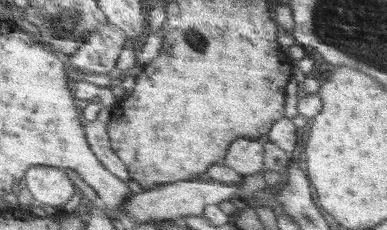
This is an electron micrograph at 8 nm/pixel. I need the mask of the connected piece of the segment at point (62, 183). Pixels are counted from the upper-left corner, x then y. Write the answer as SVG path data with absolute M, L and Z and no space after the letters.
M32 167L27 172L24 185L32 192L36 202L48 206L61 206L80 194L65 168Z

